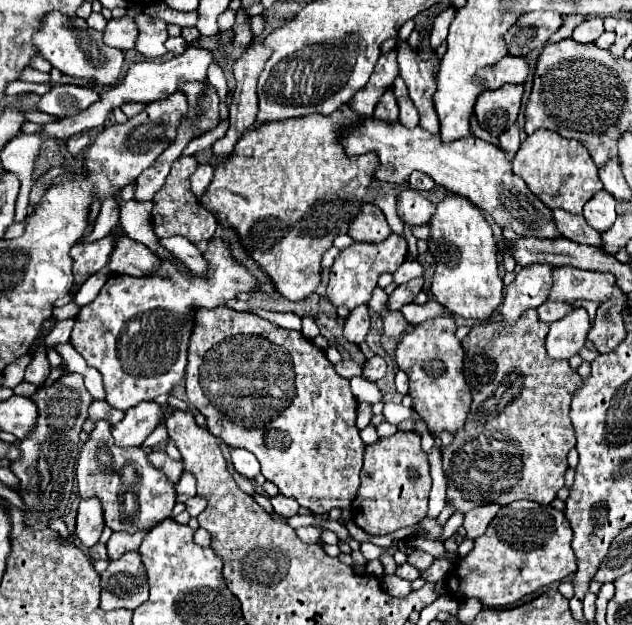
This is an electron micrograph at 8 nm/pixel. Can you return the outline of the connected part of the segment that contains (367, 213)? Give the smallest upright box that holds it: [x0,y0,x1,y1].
[347,204,391,242]

